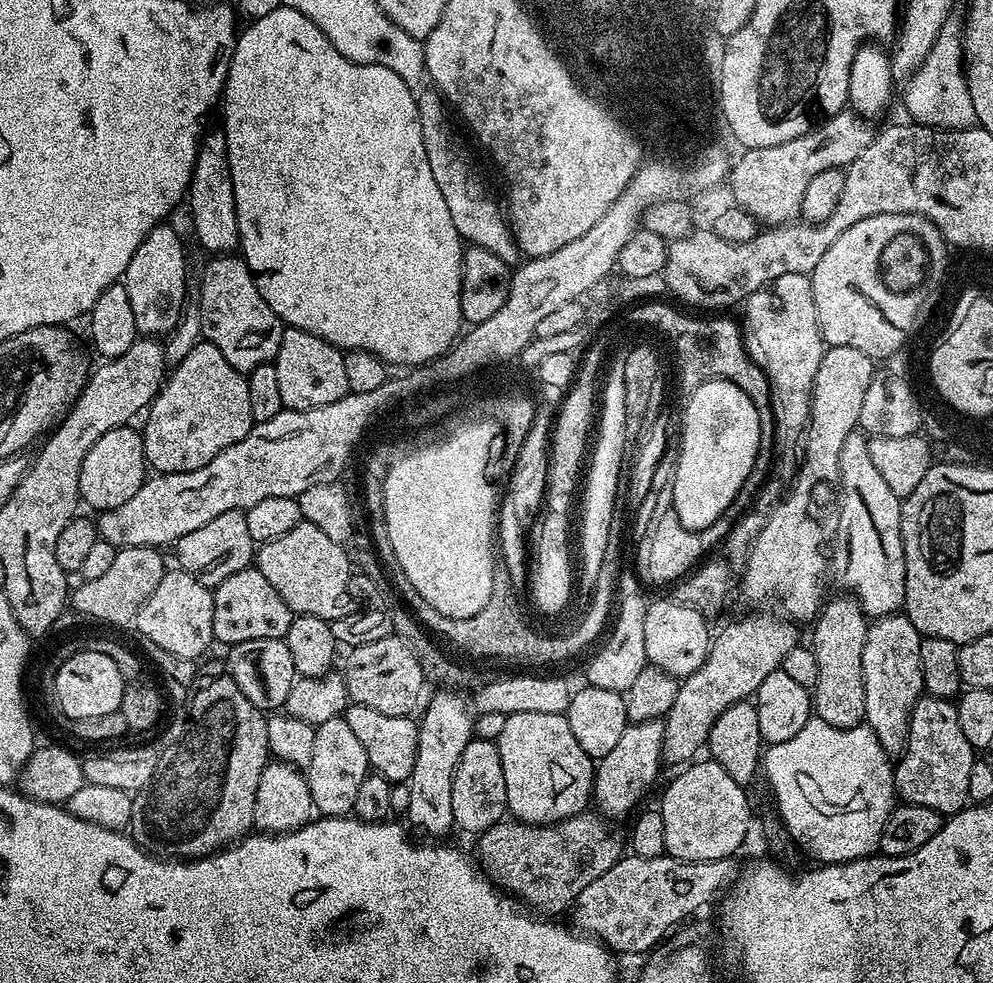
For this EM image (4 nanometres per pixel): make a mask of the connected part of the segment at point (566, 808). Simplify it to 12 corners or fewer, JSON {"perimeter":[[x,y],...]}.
{"perimeter":[[510,714],[508,812],[557,824],[593,799],[564,714]]}

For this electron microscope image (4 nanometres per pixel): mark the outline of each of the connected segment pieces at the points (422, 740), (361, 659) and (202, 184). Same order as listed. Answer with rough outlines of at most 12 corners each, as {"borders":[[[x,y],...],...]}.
{"borders":[[[440,690],[418,720],[408,820],[453,831],[454,770],[474,738],[459,691]],[[393,634],[353,648],[342,675],[351,703],[412,716],[426,681]],[[205,131],[186,204],[208,254],[239,249],[223,131]]]}

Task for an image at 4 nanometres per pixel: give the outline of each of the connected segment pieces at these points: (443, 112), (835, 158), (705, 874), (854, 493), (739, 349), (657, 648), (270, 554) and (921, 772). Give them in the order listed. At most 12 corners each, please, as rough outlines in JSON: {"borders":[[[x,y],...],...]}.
{"borders":[[[440,93],[416,105],[434,182],[461,241],[521,259],[501,201],[456,145]],[[851,110],[778,146],[741,151],[732,196],[761,225],[791,224],[806,186],[847,169],[874,128]],[[625,854],[571,927],[651,953],[738,876],[732,858]],[[851,432],[830,580],[865,616],[904,606],[901,497]],[[641,303],[640,316],[676,336],[688,384],[729,380],[758,410],[761,461],[776,427],[764,371],[741,325],[724,314]],[[671,598],[646,610],[649,665],[694,674],[710,631],[698,610]],[[302,522],[254,567],[293,614],[350,611],[344,544]],[[921,695],[896,795],[941,814],[969,803],[974,749],[952,700]]]}

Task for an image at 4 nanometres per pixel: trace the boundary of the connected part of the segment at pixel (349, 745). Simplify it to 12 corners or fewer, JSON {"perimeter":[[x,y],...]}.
{"perimeter":[[343,715],[317,724],[313,809],[347,816],[370,774]]}

